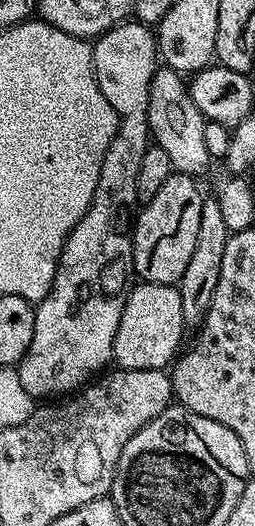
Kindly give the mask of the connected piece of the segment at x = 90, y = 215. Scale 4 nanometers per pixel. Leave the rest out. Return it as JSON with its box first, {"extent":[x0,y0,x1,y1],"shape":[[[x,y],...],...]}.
{"extent":[16,19,159,399],"shape":[[[136,19],[114,25],[96,38],[93,45],[93,70],[99,83],[99,91],[103,91],[107,103],[111,103],[111,107],[116,111],[119,124],[117,134],[111,139],[111,147],[107,147],[107,155],[103,155],[103,171],[99,171],[99,187],[95,187],[91,207],[87,207],[83,219],[75,223],[64,247],[61,248],[61,258],[57,264],[55,279],[51,283],[51,291],[35,305],[35,331],[31,335],[31,347],[16,366],[19,383],[23,383],[23,391],[27,391],[27,395],[34,399],[57,399],[62,395],[72,394],[90,384],[106,368],[104,365],[113,361],[115,331],[119,331],[123,307],[129,298],[130,289],[135,284],[133,223],[135,210],[139,205],[135,179],[139,175],[139,166],[143,164],[143,155],[151,144],[149,92],[151,79],[158,68],[159,54],[154,30]]]}

